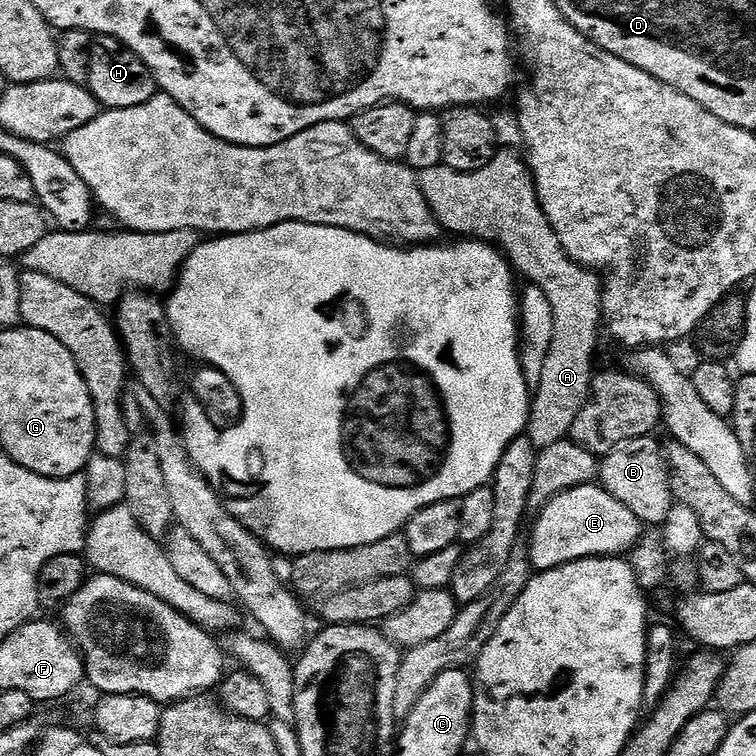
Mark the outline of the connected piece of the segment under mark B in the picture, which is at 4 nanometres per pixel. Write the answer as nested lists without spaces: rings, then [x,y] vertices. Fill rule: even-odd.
[[[652,436],[634,438],[630,442],[622,442],[622,446],[614,446],[614,450],[610,450],[608,455],[600,460],[598,480],[606,491],[618,498],[618,502],[622,502],[622,506],[626,506],[640,519],[641,525],[663,525],[664,519],[670,514],[674,503],[674,485],[668,467],[668,457],[664,454],[664,444]]]

